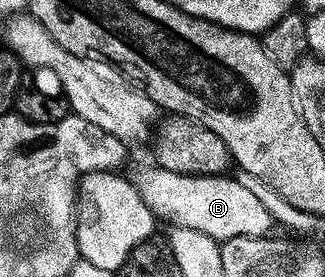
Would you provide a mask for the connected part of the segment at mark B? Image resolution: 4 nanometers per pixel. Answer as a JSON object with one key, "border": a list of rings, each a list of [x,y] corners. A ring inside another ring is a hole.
{"border":[[[161,168],[146,170],[136,185],[144,204],[159,219],[175,227],[195,230],[223,242],[233,237],[265,238],[271,233],[272,219],[264,204],[233,176],[221,174],[177,174]]]}

